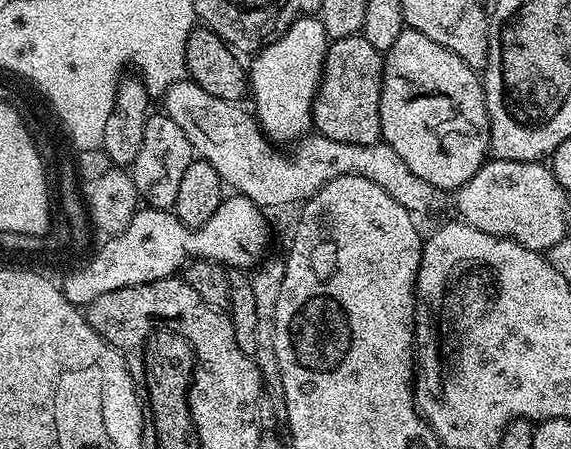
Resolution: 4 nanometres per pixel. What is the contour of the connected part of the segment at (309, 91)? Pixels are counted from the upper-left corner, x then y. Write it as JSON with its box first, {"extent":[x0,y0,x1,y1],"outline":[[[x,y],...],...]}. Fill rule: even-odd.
{"extent":[248,16,328,142],"outline":[[[317,16],[298,17],[272,44],[253,54],[248,65],[248,93],[254,96],[253,116],[271,142],[297,142],[311,132],[314,96],[322,81],[328,38]]]}

